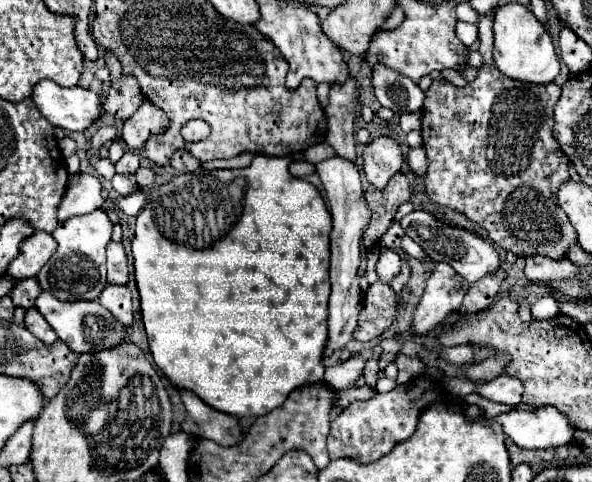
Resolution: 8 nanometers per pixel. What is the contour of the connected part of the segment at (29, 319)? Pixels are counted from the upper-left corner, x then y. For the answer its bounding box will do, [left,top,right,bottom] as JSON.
[24,308,56,344]

